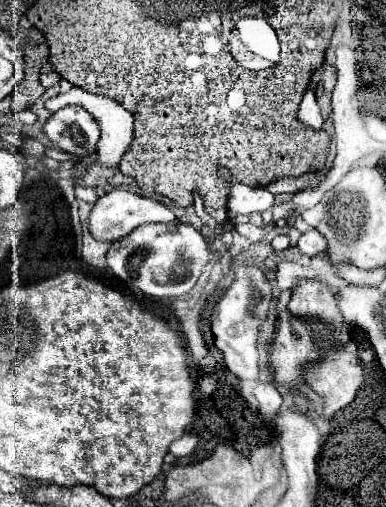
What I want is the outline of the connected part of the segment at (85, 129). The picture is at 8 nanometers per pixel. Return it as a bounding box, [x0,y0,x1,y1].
[44,105,100,159]

